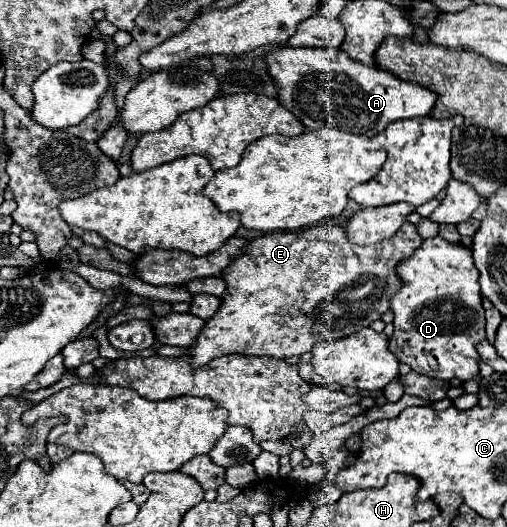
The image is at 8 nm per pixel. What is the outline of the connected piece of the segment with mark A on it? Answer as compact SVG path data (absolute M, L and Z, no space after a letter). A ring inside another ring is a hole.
M284 47L270 53L266 61L280 89L278 101L292 111L308 131L336 127L348 133L374 137L394 121L430 115L438 99L430 89L400 81L384 69L372 69L350 59L342 49Z

